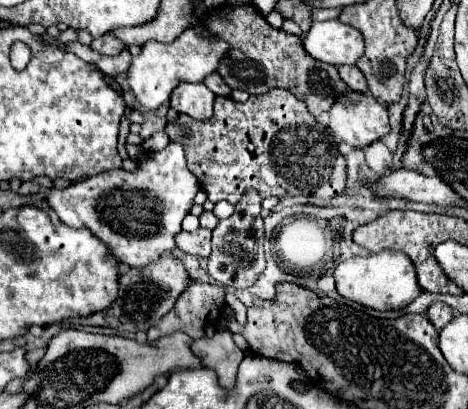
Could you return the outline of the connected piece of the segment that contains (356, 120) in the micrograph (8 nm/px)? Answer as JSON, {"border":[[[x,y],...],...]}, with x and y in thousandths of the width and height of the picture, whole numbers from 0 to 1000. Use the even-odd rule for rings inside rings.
{"border":[[[741,218],[703,267],[703,320],[724,335],[729,345],[754,355],[754,359],[780,359],[793,355],[797,345],[810,345],[818,330],[831,325],[831,286],[827,286],[827,262],[810,252],[793,227],[767,227]]]}

